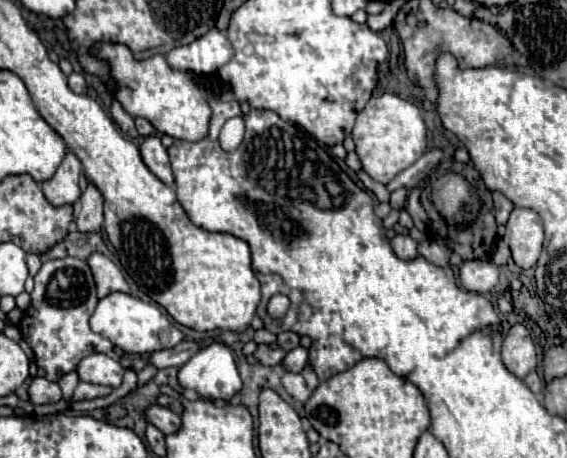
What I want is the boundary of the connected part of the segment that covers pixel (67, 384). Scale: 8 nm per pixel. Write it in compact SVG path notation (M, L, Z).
M71 371L71 373L67 373L67 375L61 377L59 385L61 385L61 389L63 389L63 397L65 397L67 401L71 399L71 395L73 395L77 383L79 383L79 375L77 375L77 371Z

